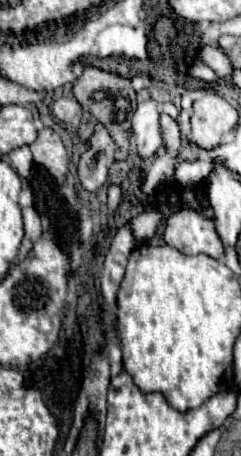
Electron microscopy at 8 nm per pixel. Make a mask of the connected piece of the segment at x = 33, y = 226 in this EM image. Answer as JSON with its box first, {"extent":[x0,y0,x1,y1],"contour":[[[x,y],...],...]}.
{"extent":[20,207,42,255],"contour":[[[34,207],[22,209],[22,217],[24,217],[24,231],[26,231],[26,235],[24,235],[20,253],[26,255],[26,253],[32,249],[34,241],[40,239],[40,235],[42,235],[42,225],[40,225],[40,215],[36,213]]]}

